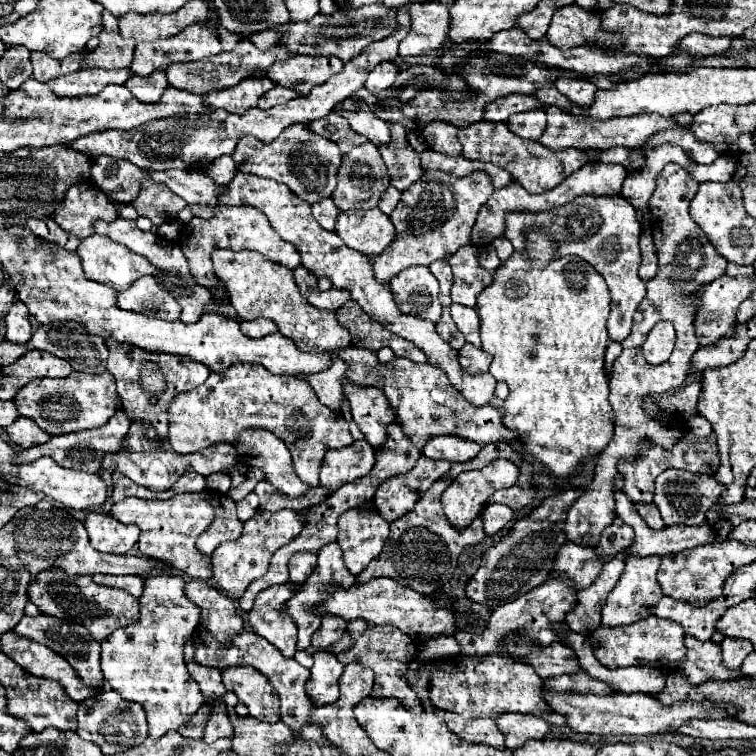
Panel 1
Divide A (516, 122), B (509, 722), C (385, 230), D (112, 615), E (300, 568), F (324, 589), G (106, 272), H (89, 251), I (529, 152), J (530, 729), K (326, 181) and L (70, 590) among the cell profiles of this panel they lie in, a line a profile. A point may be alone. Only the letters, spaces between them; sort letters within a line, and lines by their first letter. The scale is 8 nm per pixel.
A
B J
C
D L
E
F
G H
I
K

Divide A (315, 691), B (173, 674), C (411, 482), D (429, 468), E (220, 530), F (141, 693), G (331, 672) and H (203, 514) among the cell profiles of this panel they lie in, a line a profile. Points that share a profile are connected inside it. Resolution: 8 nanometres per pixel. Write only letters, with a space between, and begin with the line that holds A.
A G
B F
C D
E
H

